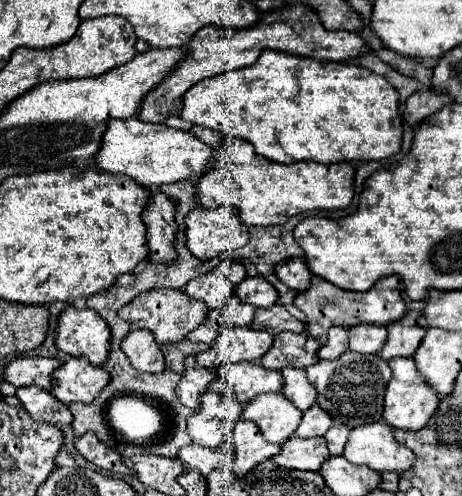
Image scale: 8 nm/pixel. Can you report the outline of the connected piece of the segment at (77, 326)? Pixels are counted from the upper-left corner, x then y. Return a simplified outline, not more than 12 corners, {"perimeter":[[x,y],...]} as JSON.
{"perimeter":[[68,306],[56,346],[102,366],[110,328],[90,308]]}

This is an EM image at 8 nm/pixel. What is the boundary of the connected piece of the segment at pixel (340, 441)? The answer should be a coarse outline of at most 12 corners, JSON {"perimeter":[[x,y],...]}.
{"perimeter":[[334,426],[326,432],[328,450],[340,456],[348,440],[348,426]]}

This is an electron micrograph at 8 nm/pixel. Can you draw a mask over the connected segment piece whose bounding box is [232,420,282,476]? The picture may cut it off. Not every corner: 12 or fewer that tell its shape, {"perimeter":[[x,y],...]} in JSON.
{"perimeter":[[238,420],[234,428],[238,456],[236,476],[276,456],[280,444],[268,442],[254,422]]}

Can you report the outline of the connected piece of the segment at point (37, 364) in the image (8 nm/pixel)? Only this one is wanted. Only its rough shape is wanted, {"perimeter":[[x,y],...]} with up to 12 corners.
{"perimeter":[[18,358],[4,380],[16,388],[36,384],[48,390],[60,358]]}

